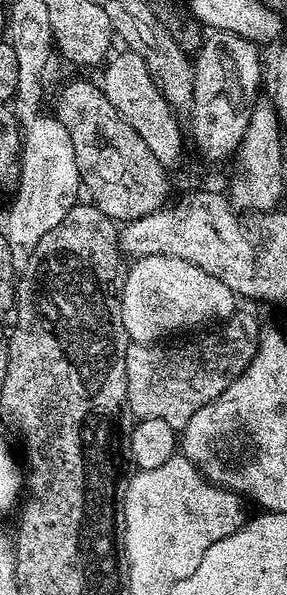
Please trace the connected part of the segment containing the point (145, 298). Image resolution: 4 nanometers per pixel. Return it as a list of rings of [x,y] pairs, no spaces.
[[[173,256],[137,258],[125,274],[120,298],[123,327],[133,344],[155,344],[180,331],[223,323],[235,313],[236,304],[238,298],[226,283]]]

